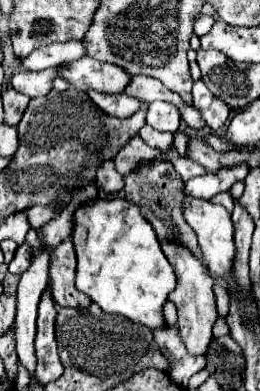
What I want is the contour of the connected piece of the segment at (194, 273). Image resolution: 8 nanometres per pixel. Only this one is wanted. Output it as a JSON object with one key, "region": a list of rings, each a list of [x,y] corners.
{"region":[[[161,243],[163,253],[167,255],[169,263],[175,269],[177,275],[177,287],[171,291],[169,299],[177,305],[179,311],[179,321],[177,321],[177,329],[181,335],[181,341],[185,343],[187,351],[191,355],[209,355],[211,343],[213,343],[213,323],[217,319],[217,309],[215,309],[215,295],[213,295],[213,279],[205,273],[203,265],[197,261],[197,257],[193,257],[185,247],[181,245],[169,245],[169,243]]]}

